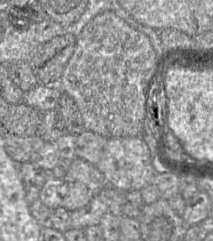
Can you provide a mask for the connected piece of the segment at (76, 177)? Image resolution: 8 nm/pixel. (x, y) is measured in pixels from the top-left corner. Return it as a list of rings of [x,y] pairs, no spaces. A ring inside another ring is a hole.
[[[74,158],[61,185],[62,207],[73,212],[88,205],[107,185],[104,175],[81,158]]]

